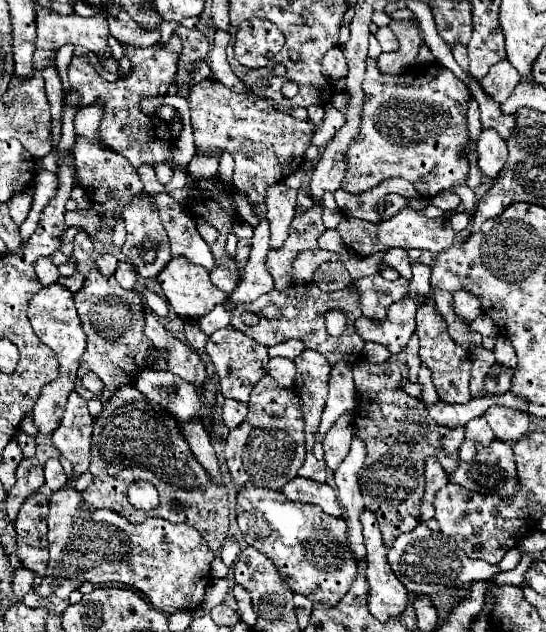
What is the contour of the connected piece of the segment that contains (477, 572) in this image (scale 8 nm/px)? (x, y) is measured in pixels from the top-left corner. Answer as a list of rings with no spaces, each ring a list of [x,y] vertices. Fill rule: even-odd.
[[[422,522],[420,526],[416,526],[416,530],[402,534],[394,542],[394,546],[390,548],[386,558],[390,562],[392,572],[406,586],[406,590],[410,590],[414,594],[436,594],[436,592],[456,588],[456,586],[470,586],[476,580],[494,578],[500,572],[516,568],[522,558],[522,548],[514,546],[514,550],[508,550],[506,558],[502,558],[498,564],[488,564],[484,560],[472,560],[456,546],[456,542],[452,542],[452,538],[448,538],[440,532],[432,532]]]

